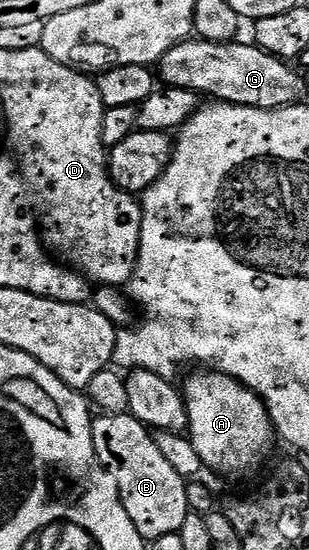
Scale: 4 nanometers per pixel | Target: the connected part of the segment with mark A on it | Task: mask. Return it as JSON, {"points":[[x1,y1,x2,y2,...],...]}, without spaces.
{"points":[[200,369,197,375,189,377,182,383,184,404,188,410,188,430,194,449,198,449,198,457,202,457,205,468,220,475,244,475,252,471,268,455,274,440,272,418,266,409,264,400,259,399,248,387,244,387,234,377,223,375,221,371]]}

